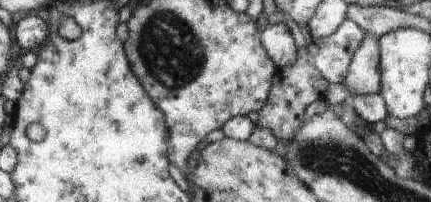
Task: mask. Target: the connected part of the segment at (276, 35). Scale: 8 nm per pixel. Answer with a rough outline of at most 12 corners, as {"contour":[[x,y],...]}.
{"contour":[[285,23],[268,25],[263,47],[277,68],[295,63],[298,48]]}

